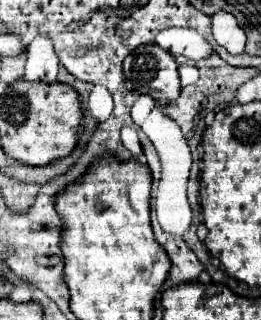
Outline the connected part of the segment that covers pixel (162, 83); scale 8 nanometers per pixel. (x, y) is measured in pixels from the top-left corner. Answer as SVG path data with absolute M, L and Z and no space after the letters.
M156 44L138 46L126 56L124 78L136 92L152 96L160 102L174 102L182 88L174 56Z

